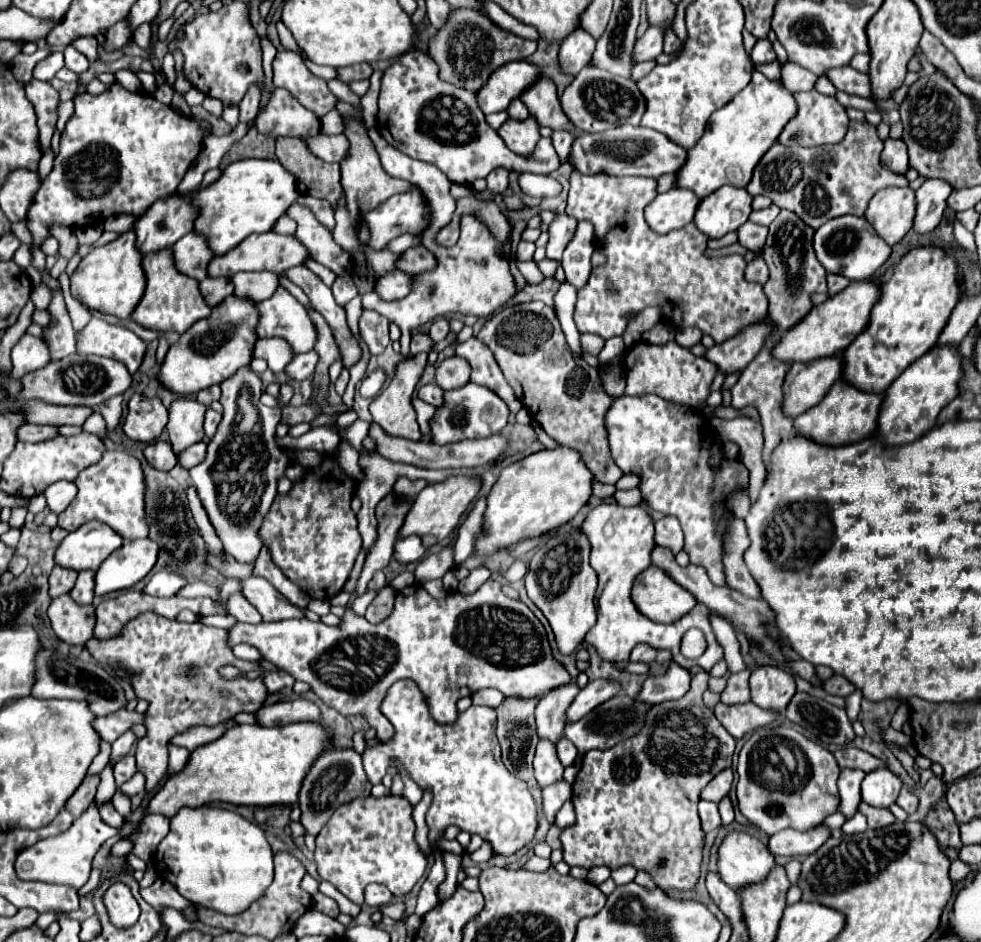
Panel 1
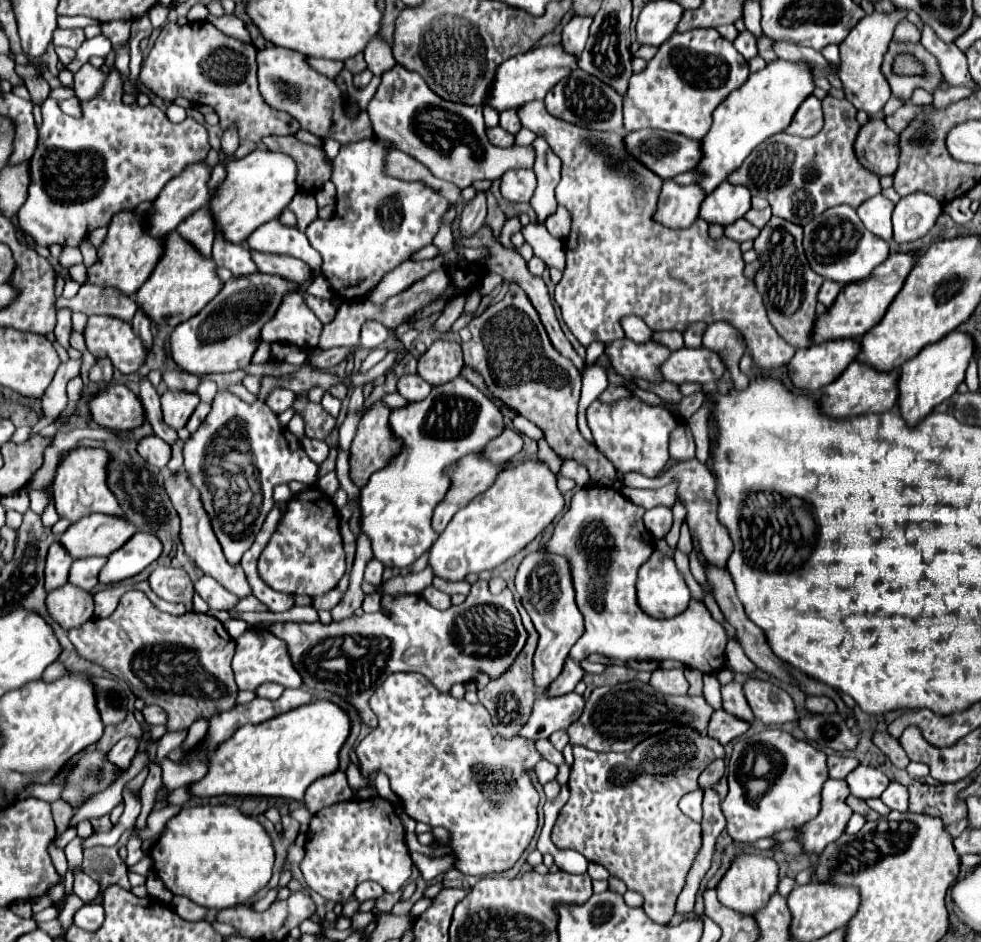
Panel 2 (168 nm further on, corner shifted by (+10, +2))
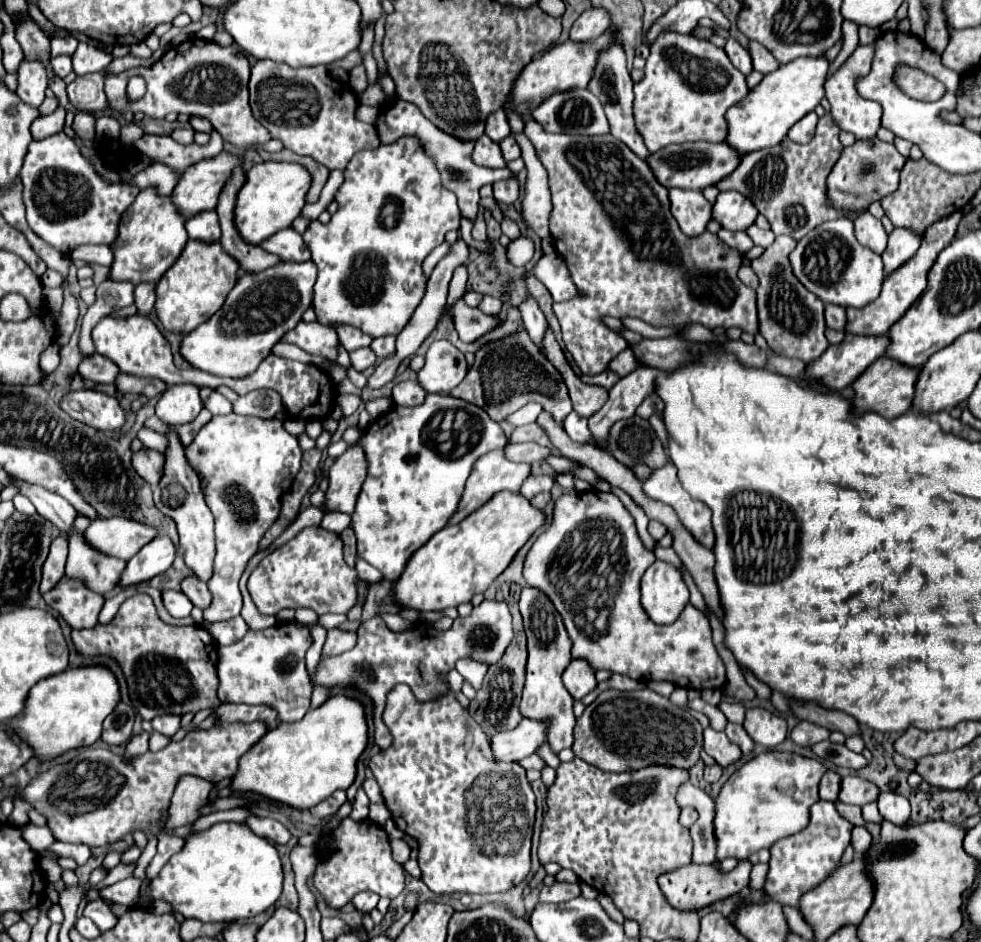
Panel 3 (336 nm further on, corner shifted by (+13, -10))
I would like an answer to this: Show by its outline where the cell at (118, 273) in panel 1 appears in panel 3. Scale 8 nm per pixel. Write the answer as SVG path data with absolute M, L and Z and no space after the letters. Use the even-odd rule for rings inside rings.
M154 189L140 191L136 201L128 207L128 211L124 211L118 225L116 241L110 245L114 261L108 279L126 281L134 287L142 283L156 283L168 271L168 267L172 267L172 263L178 259L182 247L188 241L184 223L186 219L178 215L170 197L158 197Z

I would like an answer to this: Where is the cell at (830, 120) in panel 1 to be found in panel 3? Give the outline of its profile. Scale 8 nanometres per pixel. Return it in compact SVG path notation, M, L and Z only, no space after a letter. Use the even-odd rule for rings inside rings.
M808 113L806 119L802 119L802 123L794 123L794 127L788 131L788 137L794 143L810 143L810 139L814 137L814 131L816 131L816 123L818 123L818 115Z

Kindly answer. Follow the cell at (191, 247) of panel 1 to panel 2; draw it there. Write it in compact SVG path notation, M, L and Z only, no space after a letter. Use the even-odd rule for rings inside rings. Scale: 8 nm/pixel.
M207 207L195 211L193 215L189 215L179 227L177 231L189 241L193 243L203 255L211 255L211 247L213 247L213 237L215 237L215 223L213 223L213 215Z

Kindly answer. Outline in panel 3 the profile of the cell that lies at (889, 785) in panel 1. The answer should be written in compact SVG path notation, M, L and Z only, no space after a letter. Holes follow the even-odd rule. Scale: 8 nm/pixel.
M850 775L850 777L844 777L844 779L842 779L842 787L840 787L838 801L862 807L862 805L866 805L866 803L876 801L878 795L880 795L880 789L878 789L874 783L862 779L862 777Z

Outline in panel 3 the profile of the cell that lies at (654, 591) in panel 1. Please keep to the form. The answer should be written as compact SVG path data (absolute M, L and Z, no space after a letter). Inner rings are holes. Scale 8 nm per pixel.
M654 561L642 577L642 607L658 625L670 625L678 619L690 599L688 587L670 563Z

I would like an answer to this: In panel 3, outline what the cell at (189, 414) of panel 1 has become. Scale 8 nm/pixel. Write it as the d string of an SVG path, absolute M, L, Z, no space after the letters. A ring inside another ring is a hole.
M172 385L168 387L160 401L156 403L156 417L170 427L180 427L190 423L202 411L200 395L196 385Z

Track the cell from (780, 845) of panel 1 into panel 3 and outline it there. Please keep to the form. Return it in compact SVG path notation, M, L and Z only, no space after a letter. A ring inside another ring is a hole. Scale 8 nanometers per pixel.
M738 861L738 865L730 871L730 873L720 873L720 869L716 865L686 865L678 871L670 871L670 873L664 873L660 875L658 883L660 883L660 889L664 891L664 895L668 897L668 901L678 907L678 909L702 909L722 897L728 897L728 895L734 895L734 893L740 893L740 889L744 885L748 885L748 875L750 875L750 869L752 869L752 863L750 861Z

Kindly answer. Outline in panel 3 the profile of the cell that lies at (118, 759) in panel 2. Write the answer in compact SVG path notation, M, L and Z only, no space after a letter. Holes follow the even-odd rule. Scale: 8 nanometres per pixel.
M140 733L140 735L134 735L126 749L124 749L124 757L138 757L138 755L144 755L148 751L148 733Z

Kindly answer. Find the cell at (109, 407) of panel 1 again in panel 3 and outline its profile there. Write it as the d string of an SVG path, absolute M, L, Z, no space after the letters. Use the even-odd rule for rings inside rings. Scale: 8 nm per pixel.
M94 353L94 355L88 357L88 359L84 359L84 361L80 363L78 371L80 371L86 379L90 379L90 381L94 381L94 383L112 383L112 381L116 379L116 375L120 373L118 367L116 367L110 359L102 357L102 355L98 355L98 353Z

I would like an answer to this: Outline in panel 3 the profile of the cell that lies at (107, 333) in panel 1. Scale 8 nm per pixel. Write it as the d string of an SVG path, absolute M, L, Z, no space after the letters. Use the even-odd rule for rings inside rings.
M132 315L124 321L104 317L92 329L92 339L94 339L96 353L114 361L118 365L120 373L136 375L136 377L156 377L156 379L162 379L168 385L191 383L200 386L204 384L204 381L200 383L200 377L204 379L204 375L207 375L205 372L191 366L186 370L174 367L170 343L164 339L164 335L156 329L156 325L148 317Z

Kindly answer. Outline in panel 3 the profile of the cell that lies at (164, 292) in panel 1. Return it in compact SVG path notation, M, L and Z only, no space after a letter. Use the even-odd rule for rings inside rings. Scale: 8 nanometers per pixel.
M188 241L182 249L176 263L162 275L162 279L156 283L156 315L166 331L172 333L190 333L200 323L204 323L208 317L212 317L224 303L228 291L236 283L236 271L238 263L230 259L222 251L220 241L214 245Z

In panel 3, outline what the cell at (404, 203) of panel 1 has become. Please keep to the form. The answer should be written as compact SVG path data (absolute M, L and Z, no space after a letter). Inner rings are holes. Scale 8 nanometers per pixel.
M402 137L390 145L380 145L354 155L344 169L344 183L336 191L336 203L338 211L332 215L330 223L311 221L302 235L312 253L312 261L318 267L312 303L316 319L324 325L350 323L374 337L398 335L410 321L410 315L426 289L422 261L444 241L444 235L450 229L460 229L460 209L456 205L456 197L440 183L438 169L430 163L430 159L426 159L422 147L418 147L418 139Z

